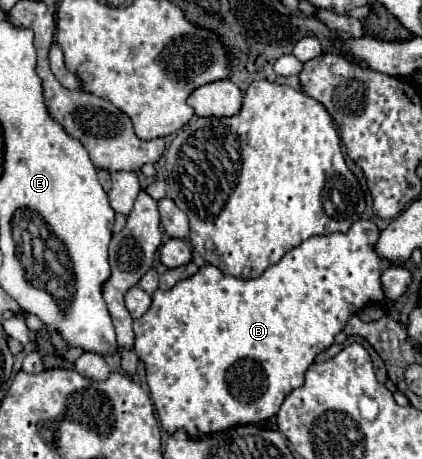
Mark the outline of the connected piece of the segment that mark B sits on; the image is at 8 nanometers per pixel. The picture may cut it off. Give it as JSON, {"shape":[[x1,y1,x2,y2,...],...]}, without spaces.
{"shape":[[361,219,355,221,351,225,351,229,347,233,329,233,329,235,317,235,311,237,307,241,303,241,299,247,291,249,277,265,269,267,261,277,255,279,237,279,231,275,225,275,221,269,217,269,215,265,203,265,195,275,179,281,173,289,169,291,161,291,155,289,151,295,151,307,147,309,147,313,137,319,133,323,135,329,135,353,137,357,145,363,145,371,147,371,147,385,151,391,151,399,153,405,157,409,159,421,163,425,163,429,173,435,177,429,185,429,185,433,189,433,189,437,205,437,211,433,217,433,221,429,229,429,235,425,255,425,259,421,265,421,269,417,273,417,283,399,297,387,303,385,305,381,305,371,309,369,309,365,315,361,315,357,319,353,323,353,327,347,333,345,335,335,345,327,349,315,361,311,367,305,375,305,375,303,383,303,385,307,393,305,393,301,385,299,383,293,383,285,381,285,381,273,391,267,391,263,387,259,383,259,377,251,375,251,375,243,379,237,379,229,371,219]]}

